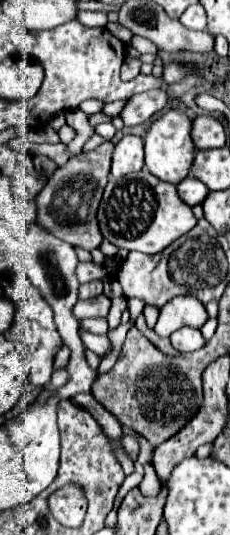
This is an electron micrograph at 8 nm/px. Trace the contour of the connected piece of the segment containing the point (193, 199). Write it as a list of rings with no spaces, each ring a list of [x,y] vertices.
[[[187,176],[181,184],[177,184],[177,194],[185,204],[195,206],[195,204],[201,204],[205,200],[205,196],[209,194],[209,188],[201,180]]]

